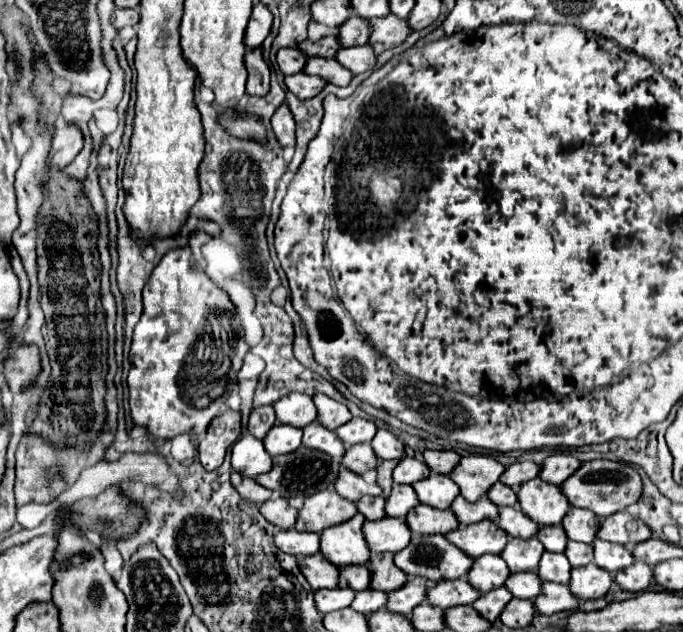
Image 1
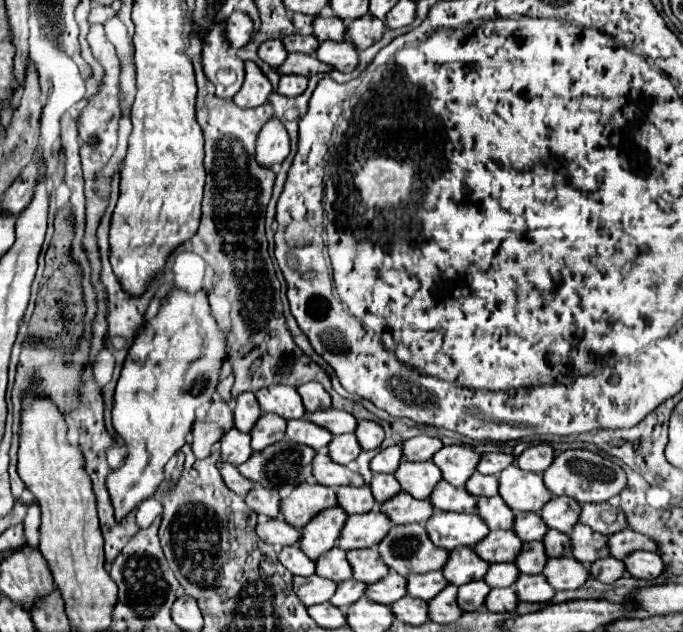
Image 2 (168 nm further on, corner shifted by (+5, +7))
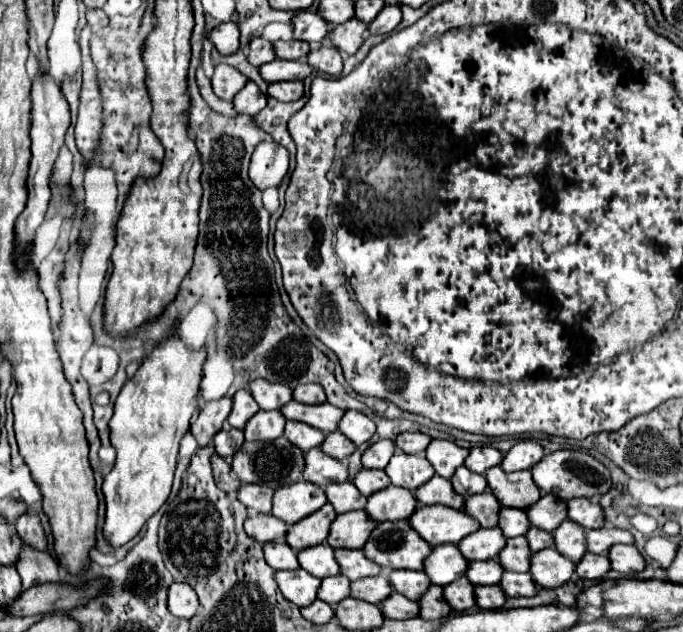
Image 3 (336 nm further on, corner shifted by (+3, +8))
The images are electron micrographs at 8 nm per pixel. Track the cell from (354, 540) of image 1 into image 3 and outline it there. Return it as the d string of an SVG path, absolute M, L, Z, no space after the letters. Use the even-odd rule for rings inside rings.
M324 504L320 512L314 512L312 516L308 516L308 520L300 520L300 524L294 524L292 528L288 528L286 542L296 552L322 544L330 534L330 526L336 520L336 516L338 514L334 512L332 504Z

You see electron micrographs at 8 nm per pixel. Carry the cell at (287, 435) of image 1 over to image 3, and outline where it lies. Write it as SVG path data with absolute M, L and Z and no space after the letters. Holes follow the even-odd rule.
M260 410L256 416L252 416L252 420L248 420L244 428L244 436L248 442L276 440L282 436L284 424L286 424L286 418L282 416L280 410L272 410L272 412Z

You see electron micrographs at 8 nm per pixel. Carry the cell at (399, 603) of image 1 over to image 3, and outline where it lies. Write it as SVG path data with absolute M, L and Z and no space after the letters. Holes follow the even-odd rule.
M374 576L374 578L364 578L364 580L354 580L352 582L352 596L370 604L384 602L390 594L394 592L392 584L384 576Z

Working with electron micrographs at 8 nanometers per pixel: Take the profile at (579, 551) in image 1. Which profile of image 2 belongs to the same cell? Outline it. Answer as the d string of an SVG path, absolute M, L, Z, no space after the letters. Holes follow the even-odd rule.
M550 529L546 533L546 539L542 539L542 543L544 543L544 549L546 549L548 557L562 557L562 555L570 553L570 539L568 539L568 535L558 533L554 529Z

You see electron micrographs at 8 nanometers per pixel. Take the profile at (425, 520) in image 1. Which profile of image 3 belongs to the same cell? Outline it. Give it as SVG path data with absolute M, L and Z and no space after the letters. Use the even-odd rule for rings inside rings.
M390 484L388 488L368 498L366 512L376 522L386 522L386 520L396 522L396 520L408 520L416 510L416 506L418 506L418 500L414 492L410 492L408 488L398 488Z

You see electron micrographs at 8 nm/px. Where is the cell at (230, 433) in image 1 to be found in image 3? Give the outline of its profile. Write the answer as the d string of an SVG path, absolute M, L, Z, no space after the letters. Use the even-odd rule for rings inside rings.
M220 398L214 402L202 404L202 410L200 410L196 422L192 422L192 426L190 426L190 432L196 438L200 448L206 448L208 442L214 438L214 434L218 430L222 430L226 418L230 416L230 410L232 410L230 398Z

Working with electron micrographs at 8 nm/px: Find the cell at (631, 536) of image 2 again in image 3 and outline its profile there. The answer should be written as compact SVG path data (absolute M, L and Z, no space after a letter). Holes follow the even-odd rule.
M616 526L588 530L588 552L606 554L614 544L634 544L634 536L628 530L620 530Z

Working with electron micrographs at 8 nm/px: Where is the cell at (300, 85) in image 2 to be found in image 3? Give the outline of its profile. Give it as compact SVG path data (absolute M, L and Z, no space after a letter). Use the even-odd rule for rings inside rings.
M274 82L268 88L268 96L282 100L282 102L292 102L302 98L304 94L304 84L302 82Z

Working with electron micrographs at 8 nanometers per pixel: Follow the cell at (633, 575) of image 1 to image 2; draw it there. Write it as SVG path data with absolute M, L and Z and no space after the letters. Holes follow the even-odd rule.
M606 557L602 561L594 561L594 565L590 565L590 575L594 579L598 579L600 583L614 583L616 579L620 579L624 575L624 563L614 559L614 557Z

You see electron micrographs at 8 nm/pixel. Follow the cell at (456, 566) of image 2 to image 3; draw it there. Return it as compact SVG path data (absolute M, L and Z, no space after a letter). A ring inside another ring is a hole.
M440 544L440 548L434 548L428 560L424 562L424 572L428 572L432 584L448 586L452 580L466 574L468 564L470 562L462 556L458 546Z

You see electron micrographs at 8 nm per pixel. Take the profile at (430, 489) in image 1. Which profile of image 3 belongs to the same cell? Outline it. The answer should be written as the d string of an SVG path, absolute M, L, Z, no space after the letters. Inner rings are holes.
M396 452L384 472L390 476L394 486L402 486L408 490L418 490L436 474L424 454L408 456L404 452Z

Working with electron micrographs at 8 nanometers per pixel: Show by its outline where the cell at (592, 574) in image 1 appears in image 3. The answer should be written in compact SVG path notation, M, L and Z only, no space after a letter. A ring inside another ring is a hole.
M554 548L532 554L530 574L542 588L560 588L572 578L574 572L576 564L560 552L556 552Z

